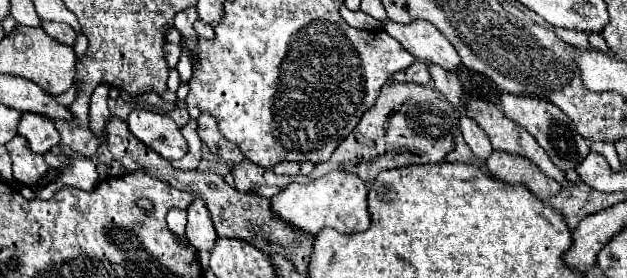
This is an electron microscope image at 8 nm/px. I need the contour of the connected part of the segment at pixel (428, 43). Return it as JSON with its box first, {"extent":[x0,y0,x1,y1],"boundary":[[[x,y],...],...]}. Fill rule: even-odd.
{"extent":[384,19,460,71],"boundary":[[[386,19],[384,31],[390,33],[390,37],[398,39],[420,61],[430,59],[432,63],[442,65],[448,71],[456,71],[460,65],[460,57],[450,45],[450,41],[436,27],[432,27],[432,23],[426,23],[424,19],[416,19],[408,25]]]}

